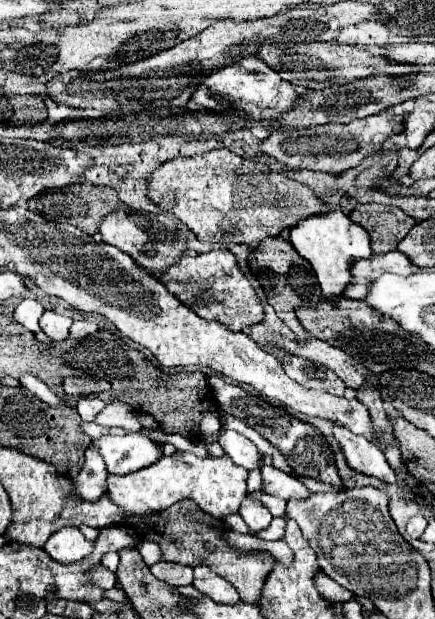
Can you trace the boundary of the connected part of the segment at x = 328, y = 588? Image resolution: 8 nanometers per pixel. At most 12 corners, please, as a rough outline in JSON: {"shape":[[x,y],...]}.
{"shape":[[322,571],[316,573],[314,585],[326,601],[344,603],[354,599],[334,579]]}

